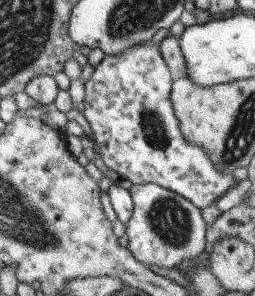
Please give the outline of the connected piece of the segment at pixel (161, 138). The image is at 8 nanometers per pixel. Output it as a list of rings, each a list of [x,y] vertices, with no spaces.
[[[145,41],[137,47],[128,48],[121,55],[105,55],[85,82],[83,116],[93,133],[94,149],[101,162],[109,170],[116,172],[121,180],[131,181],[133,185],[155,183],[175,194],[186,198],[198,209],[209,206],[236,183],[231,174],[220,173],[207,158],[201,147],[188,143],[181,134],[170,103],[172,78],[164,64],[158,47],[152,41]]]

